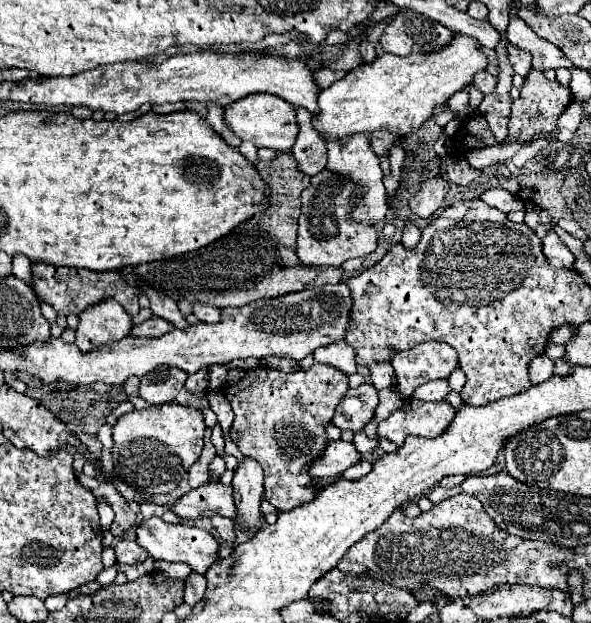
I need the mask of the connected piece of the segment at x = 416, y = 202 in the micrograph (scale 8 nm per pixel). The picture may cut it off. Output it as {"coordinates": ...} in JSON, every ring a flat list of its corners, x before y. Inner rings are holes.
{"coordinates":[[442,177,426,179,414,197,410,197,410,209,414,215,426,219,442,207,442,199,448,193,448,181]]}

